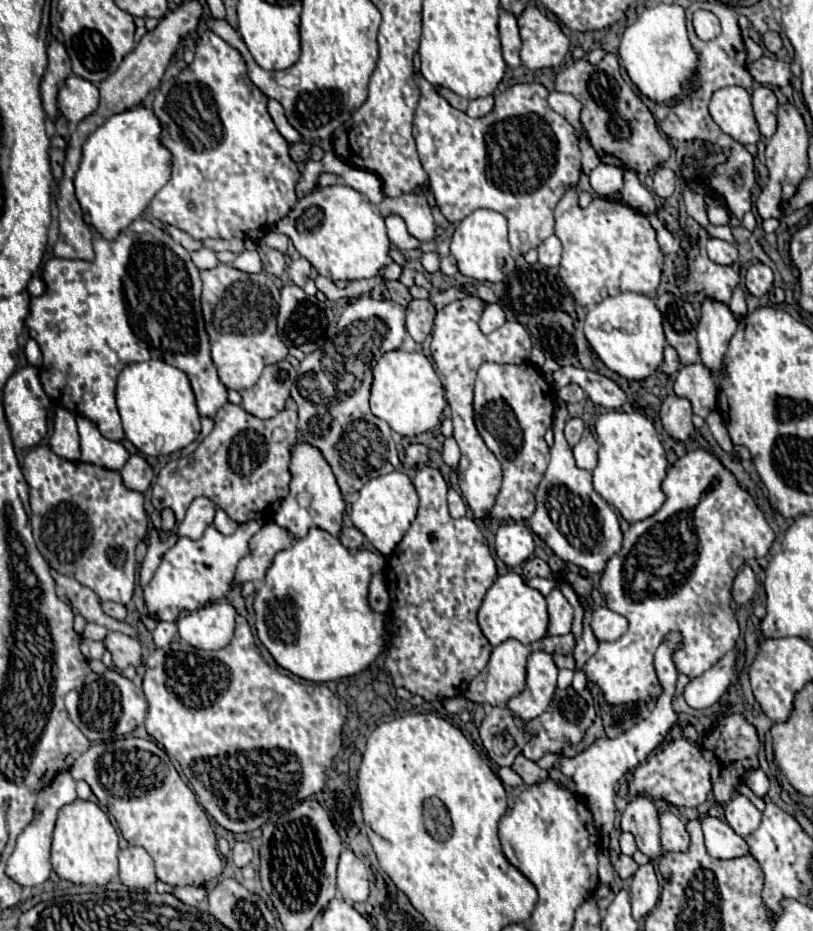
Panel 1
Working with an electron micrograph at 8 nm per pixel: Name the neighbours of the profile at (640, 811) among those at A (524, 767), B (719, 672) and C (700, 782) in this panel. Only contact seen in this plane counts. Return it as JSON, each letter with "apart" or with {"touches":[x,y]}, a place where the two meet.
{"A":"apart","B":"apart","C":{"touches":[643,795]}}

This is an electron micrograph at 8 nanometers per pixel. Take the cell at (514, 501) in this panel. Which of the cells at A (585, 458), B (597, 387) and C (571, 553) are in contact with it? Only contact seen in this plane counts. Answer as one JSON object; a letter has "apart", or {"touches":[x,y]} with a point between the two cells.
{"A":"apart","B":{"touches":[550,384]},"C":{"touches":[538,483]}}

